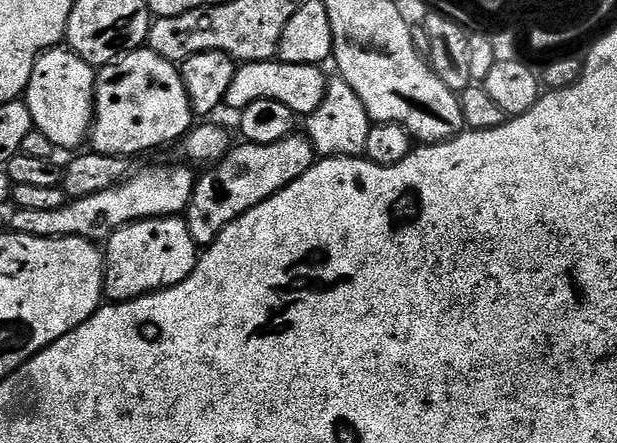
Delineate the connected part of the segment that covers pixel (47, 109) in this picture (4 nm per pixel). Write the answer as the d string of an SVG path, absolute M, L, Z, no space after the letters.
M67 46L52 48L49 52L42 53L34 62L34 70L30 74L28 89L24 91L22 99L30 110L33 129L46 134L46 138L50 138L53 149L76 148L72 150L80 150L85 147L92 130L96 111L96 73L97 69Z

